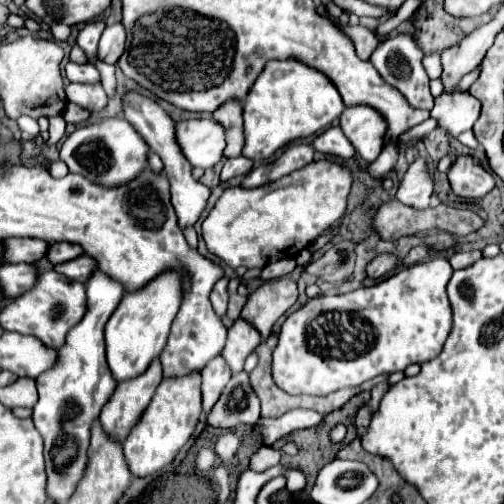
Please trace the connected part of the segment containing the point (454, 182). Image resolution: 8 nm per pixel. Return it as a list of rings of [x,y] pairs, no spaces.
[[[471,154],[455,156],[447,178],[453,194],[461,198],[483,198],[495,186],[493,176]]]

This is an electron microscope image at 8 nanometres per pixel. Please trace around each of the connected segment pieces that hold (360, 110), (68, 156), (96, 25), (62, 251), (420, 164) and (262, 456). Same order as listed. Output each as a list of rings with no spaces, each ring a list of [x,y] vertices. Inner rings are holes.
[[[349,106],[339,118],[339,128],[353,144],[357,156],[367,162],[375,162],[385,146],[387,124],[385,116],[369,106]]]
[[[107,118],[73,130],[61,146],[61,160],[69,166],[71,172],[83,174],[97,184],[113,186],[137,176],[137,172],[145,168],[147,152],[149,146],[125,118]]]
[[[95,20],[95,22],[85,24],[85,28],[79,32],[77,44],[85,50],[87,58],[95,58],[95,48],[97,48],[97,42],[99,42],[103,30],[105,30],[105,22],[103,20]]]
[[[57,242],[49,246],[47,258],[51,264],[63,264],[69,260],[75,260],[77,256],[83,256],[83,248],[79,244],[71,244],[71,242]]]
[[[417,158],[405,172],[403,180],[399,182],[395,198],[401,198],[403,204],[413,208],[427,208],[431,192],[433,192],[433,178],[429,174],[427,160]]]
[[[263,446],[259,452],[255,452],[255,454],[251,456],[249,468],[251,468],[251,470],[257,470],[257,472],[263,472],[263,470],[279,464],[279,460],[281,460],[281,452],[279,452],[279,450],[275,450],[275,448],[271,448],[271,446]]]

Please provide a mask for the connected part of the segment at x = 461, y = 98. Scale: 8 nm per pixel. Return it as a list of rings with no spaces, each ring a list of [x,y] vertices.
[[[451,92],[434,99],[430,116],[439,122],[441,130],[457,138],[461,132],[473,128],[475,120],[479,118],[479,110],[479,100],[469,92]]]

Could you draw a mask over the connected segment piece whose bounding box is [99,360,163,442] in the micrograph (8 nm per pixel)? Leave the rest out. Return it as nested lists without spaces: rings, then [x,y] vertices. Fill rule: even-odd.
[[[155,360],[151,368],[143,372],[137,380],[117,384],[113,396],[109,398],[109,404],[105,404],[99,416],[101,428],[111,440],[125,442],[129,432],[139,424],[161,380],[161,364],[159,360]]]

